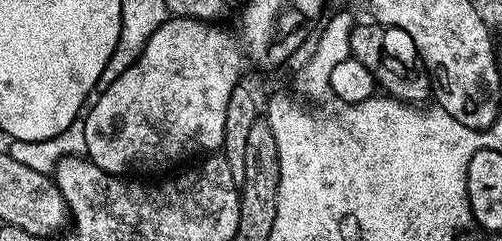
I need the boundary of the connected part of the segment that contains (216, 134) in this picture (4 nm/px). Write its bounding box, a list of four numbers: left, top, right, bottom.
[83,17,245,177]

